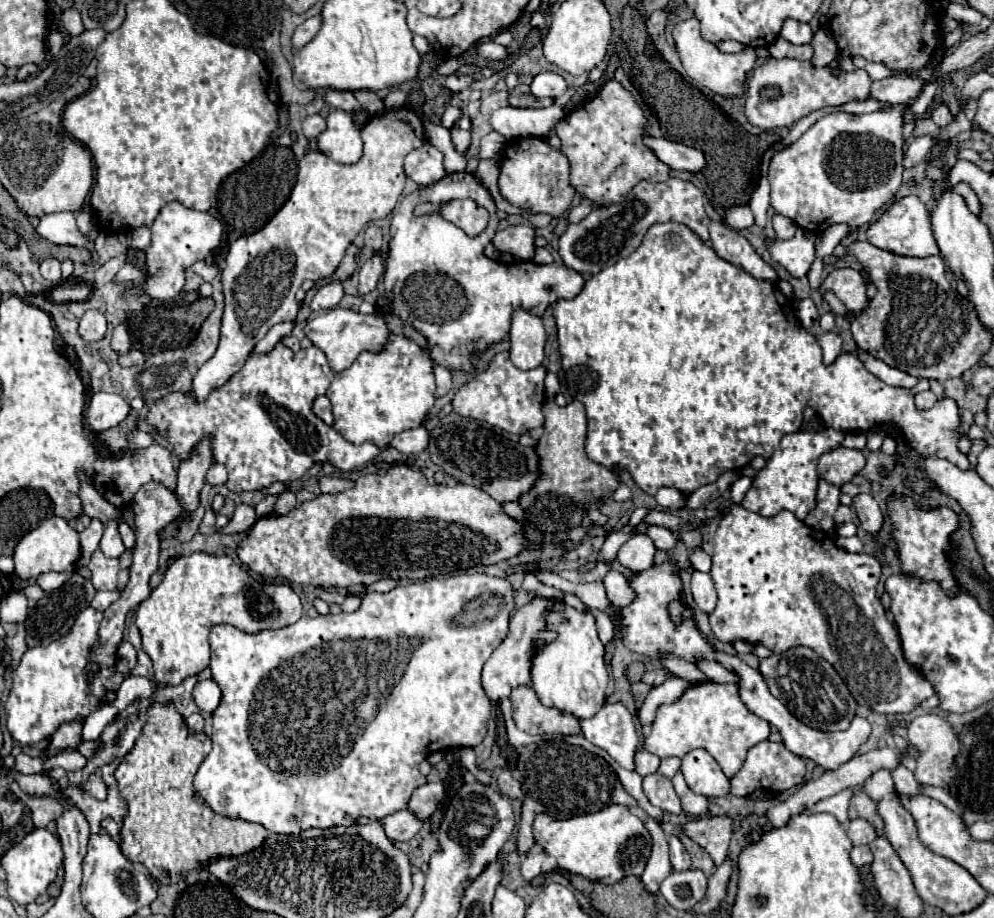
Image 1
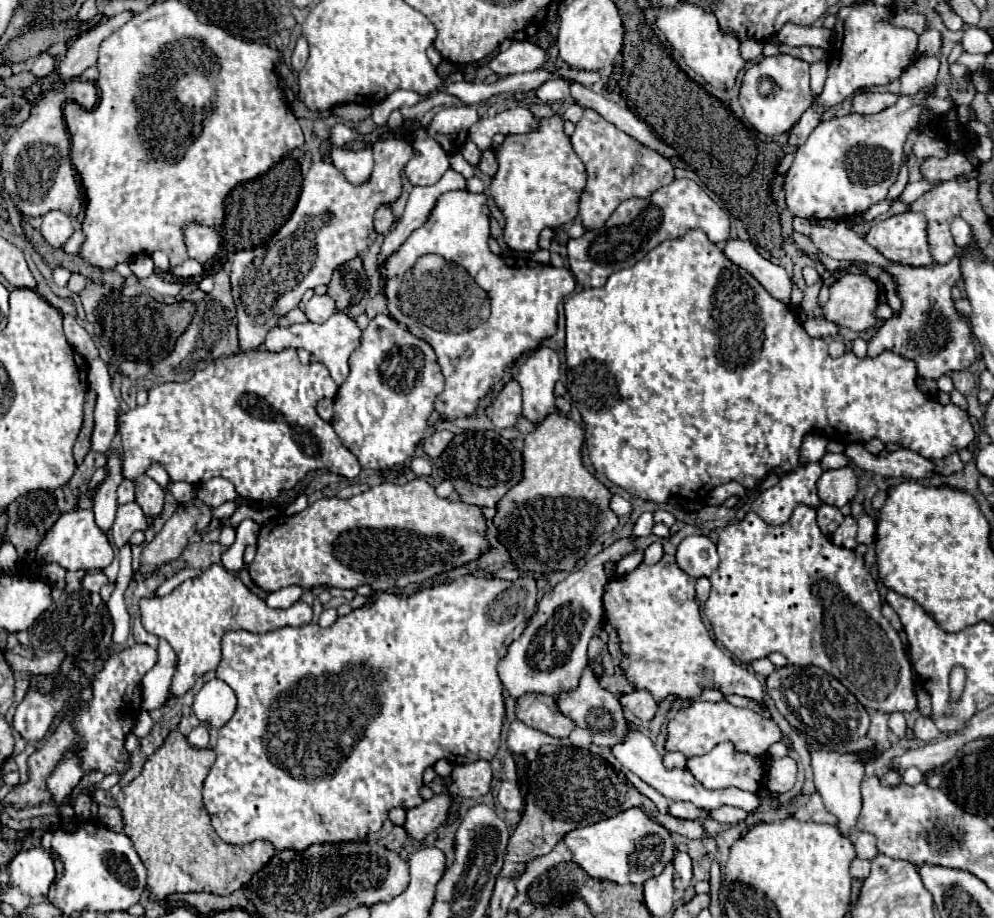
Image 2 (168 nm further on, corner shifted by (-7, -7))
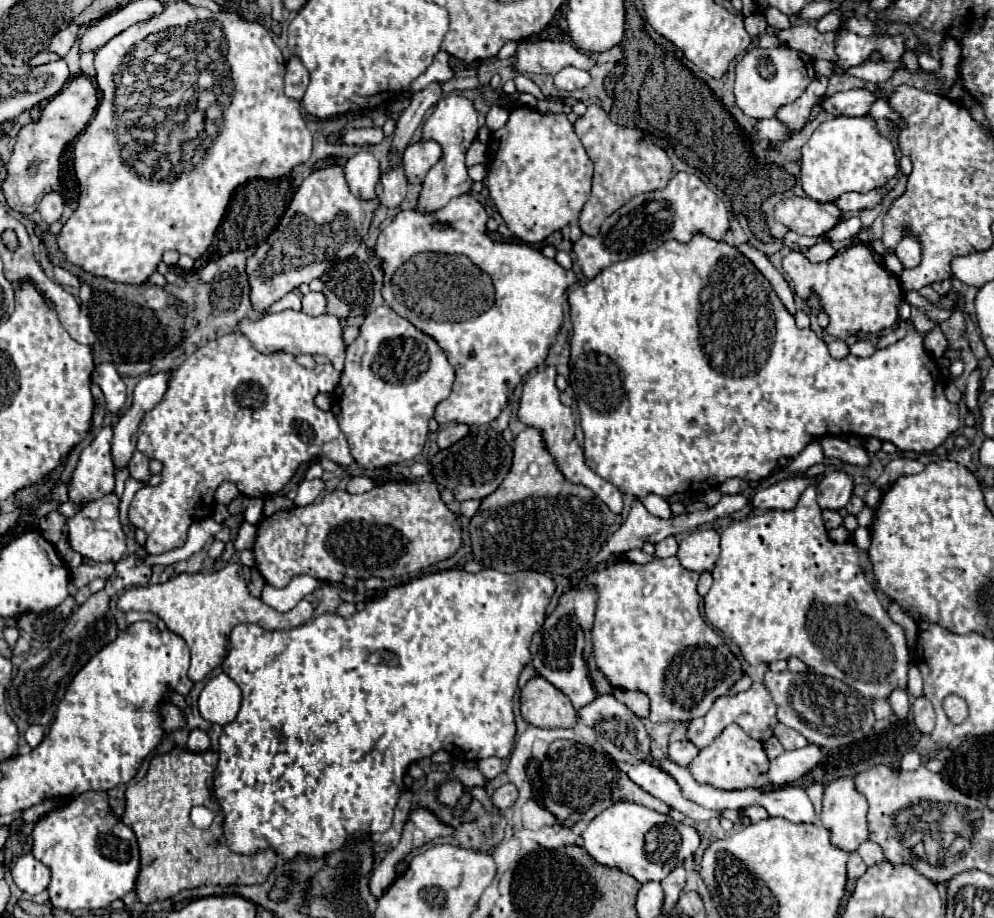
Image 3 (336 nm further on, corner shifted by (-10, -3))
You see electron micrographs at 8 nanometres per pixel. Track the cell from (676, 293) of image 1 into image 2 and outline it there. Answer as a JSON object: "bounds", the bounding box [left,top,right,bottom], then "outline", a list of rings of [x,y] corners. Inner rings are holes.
{"bounds":[564,230,974,504],"outline":[[[692,230],[680,240],[662,242],[632,268],[614,272],[608,278],[608,282],[600,288],[586,288],[578,294],[572,294],[564,302],[564,312],[568,392],[572,394],[572,400],[584,420],[590,462],[596,468],[596,472],[602,472],[612,484],[624,488],[630,496],[642,500],[658,504],[666,502],[672,496],[686,500],[704,500],[716,486],[726,484],[730,480],[740,482],[748,490],[756,488],[774,468],[792,470],[792,466],[796,466],[800,458],[802,438],[814,430],[820,430],[828,440],[834,438],[836,430],[836,440],[842,444],[866,444],[872,438],[878,438],[884,444],[898,444],[924,458],[950,456],[952,452],[966,448],[974,440],[974,430],[964,410],[960,410],[954,404],[942,406],[918,388],[916,362],[896,354],[894,350],[884,350],[876,358],[858,358],[854,356],[854,352],[846,352],[840,358],[830,358],[826,342],[822,338],[810,338],[804,332],[802,324],[796,320],[796,314],[792,314],[786,304],[772,298],[752,274],[730,262],[724,256],[724,252],[716,244],[712,244],[702,230]]]}

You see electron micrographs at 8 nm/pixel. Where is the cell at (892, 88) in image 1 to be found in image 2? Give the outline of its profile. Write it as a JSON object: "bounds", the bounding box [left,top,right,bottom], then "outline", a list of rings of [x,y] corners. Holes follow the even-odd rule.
{"bounds":[852,92,898,114],"outline":[[[856,92],[852,98],[852,112],[856,114],[878,114],[892,106],[898,100],[898,94],[892,92]]]}

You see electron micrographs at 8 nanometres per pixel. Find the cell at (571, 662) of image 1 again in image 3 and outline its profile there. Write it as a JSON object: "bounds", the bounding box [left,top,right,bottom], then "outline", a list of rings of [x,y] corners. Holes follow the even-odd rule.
{"bounds":[579,694,649,762],"outline":[[[601,694],[597,696],[591,704],[585,704],[579,712],[579,720],[593,728],[597,732],[597,742],[603,746],[603,750],[613,758],[613,760],[623,760],[623,762],[643,762],[649,754],[649,736],[643,726],[643,722],[619,700],[615,700],[613,694]]]}

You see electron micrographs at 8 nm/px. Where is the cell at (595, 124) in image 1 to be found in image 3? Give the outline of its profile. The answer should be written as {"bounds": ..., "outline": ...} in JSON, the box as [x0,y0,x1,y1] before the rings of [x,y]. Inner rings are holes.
{"bounds":[575,104,673,236],"outline":[[[599,104],[587,106],[587,112],[575,122],[575,132],[581,144],[585,146],[587,156],[595,164],[591,198],[583,206],[581,218],[579,218],[581,230],[589,236],[595,236],[603,220],[611,216],[615,210],[619,210],[623,204],[627,204],[633,196],[665,188],[673,176],[671,172],[673,164],[663,148],[655,146],[637,128],[625,128],[625,126],[613,124],[607,112]]]}

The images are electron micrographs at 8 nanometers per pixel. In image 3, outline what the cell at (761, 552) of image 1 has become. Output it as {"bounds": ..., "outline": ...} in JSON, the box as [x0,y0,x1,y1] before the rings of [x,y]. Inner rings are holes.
{"bounds":[703,486,909,700],"outline":[[[809,486],[797,506],[789,512],[765,512],[765,514],[755,514],[755,516],[747,516],[743,520],[735,520],[729,524],[729,528],[725,528],[725,532],[721,534],[721,556],[719,556],[719,562],[713,570],[713,586],[709,590],[709,594],[703,598],[705,600],[705,618],[711,622],[713,628],[721,630],[723,634],[727,634],[731,638],[731,642],[735,642],[743,654],[743,658],[757,666],[761,662],[773,662],[773,660],[787,660],[789,656],[795,656],[799,658],[801,662],[805,662],[809,668],[813,668],[815,672],[819,674],[825,674],[825,676],[833,676],[833,678],[839,678],[843,682],[847,682],[847,686],[855,688],[861,696],[865,698],[871,698],[871,700],[877,700],[877,698],[887,698],[893,690],[901,688],[901,690],[907,690],[907,670],[909,670],[909,648],[907,648],[907,640],[905,640],[905,632],[899,624],[895,624],[889,614],[885,612],[885,608],[881,606],[873,586],[865,580],[865,574],[859,566],[859,548],[851,542],[845,542],[845,544],[837,544],[837,542],[831,542],[827,538],[827,530],[823,526],[823,518],[821,518],[821,508],[815,500],[817,496],[817,490],[815,486]]]}

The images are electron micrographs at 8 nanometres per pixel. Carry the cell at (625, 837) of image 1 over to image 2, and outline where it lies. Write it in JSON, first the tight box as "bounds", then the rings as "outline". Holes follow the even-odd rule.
{"bounds":[564,808,676,884],"outline":[[[630,808],[596,824],[576,828],[564,836],[564,842],[574,854],[572,860],[592,878],[612,880],[616,884],[644,884],[646,880],[658,876],[676,852],[672,834],[640,808]]]}

